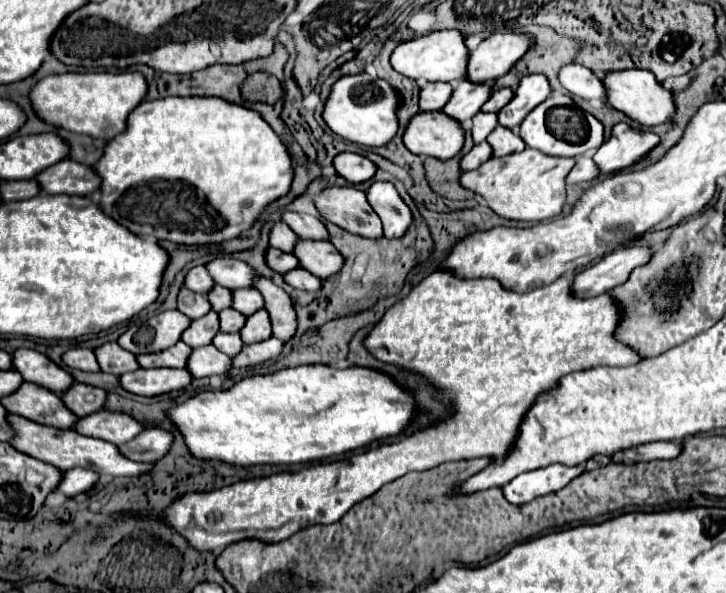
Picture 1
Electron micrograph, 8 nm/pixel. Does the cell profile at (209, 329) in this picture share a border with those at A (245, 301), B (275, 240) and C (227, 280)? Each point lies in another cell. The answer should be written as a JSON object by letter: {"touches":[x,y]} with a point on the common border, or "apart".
{"A":"apart","B":"apart","C":"apart"}

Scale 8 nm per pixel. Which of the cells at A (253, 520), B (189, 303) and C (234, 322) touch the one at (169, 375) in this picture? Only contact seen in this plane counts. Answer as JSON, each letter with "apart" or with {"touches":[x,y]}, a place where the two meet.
{"A":"apart","B":"apart","C":"apart"}

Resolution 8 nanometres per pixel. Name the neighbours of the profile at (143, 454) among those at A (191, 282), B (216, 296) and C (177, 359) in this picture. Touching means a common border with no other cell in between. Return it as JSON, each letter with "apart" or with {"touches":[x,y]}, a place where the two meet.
{"A":"apart","B":"apart","C":"apart"}

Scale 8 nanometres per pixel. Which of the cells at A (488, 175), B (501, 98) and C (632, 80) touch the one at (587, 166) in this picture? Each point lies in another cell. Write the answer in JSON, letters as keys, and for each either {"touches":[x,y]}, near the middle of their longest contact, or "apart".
{"A":{"touches":[568,172]},"B":"apart","C":"apart"}

